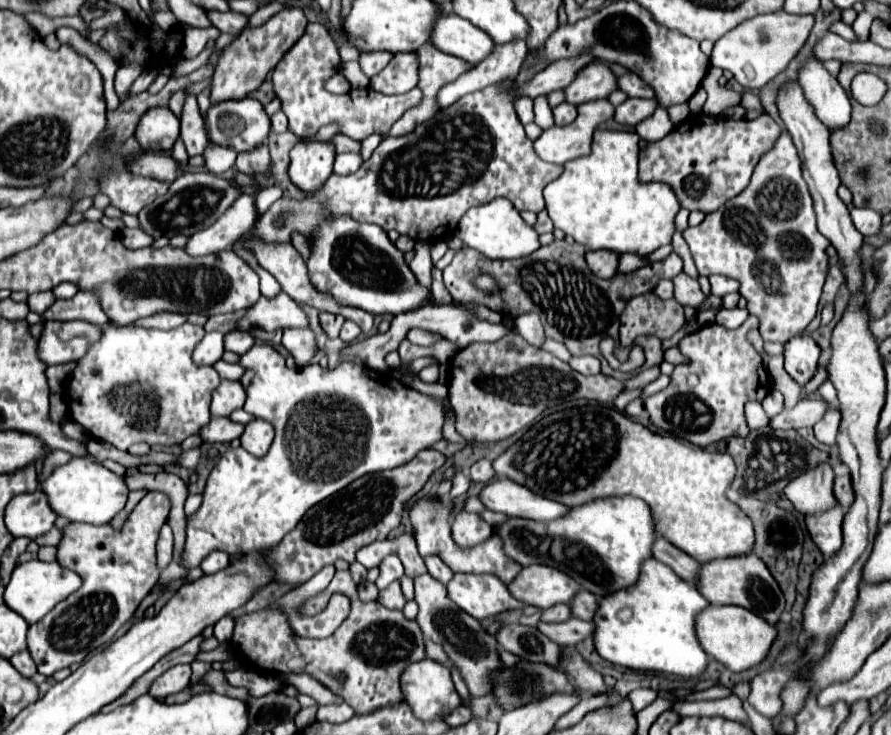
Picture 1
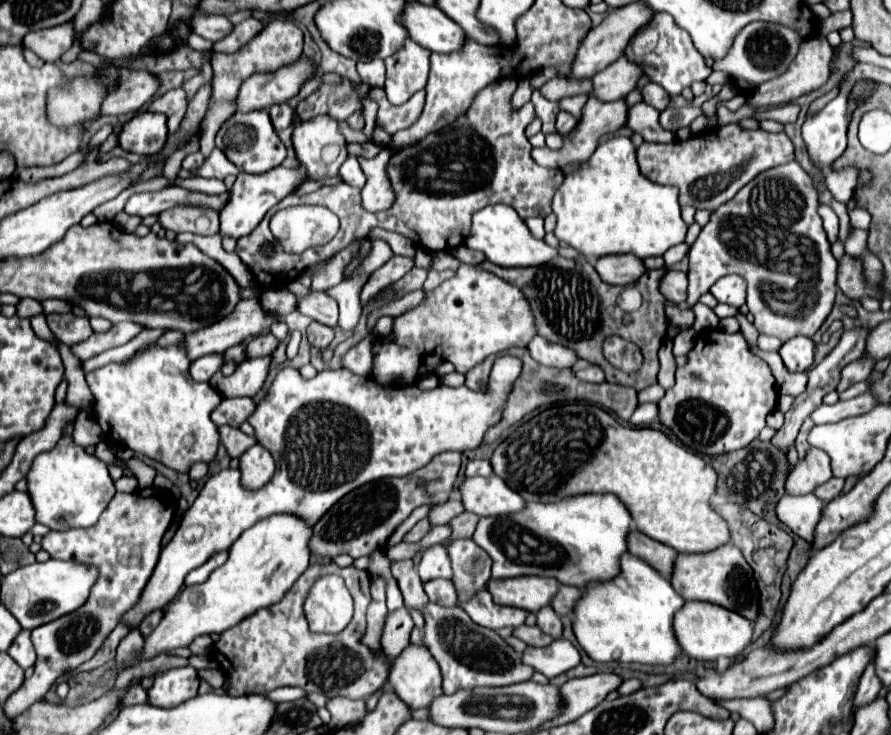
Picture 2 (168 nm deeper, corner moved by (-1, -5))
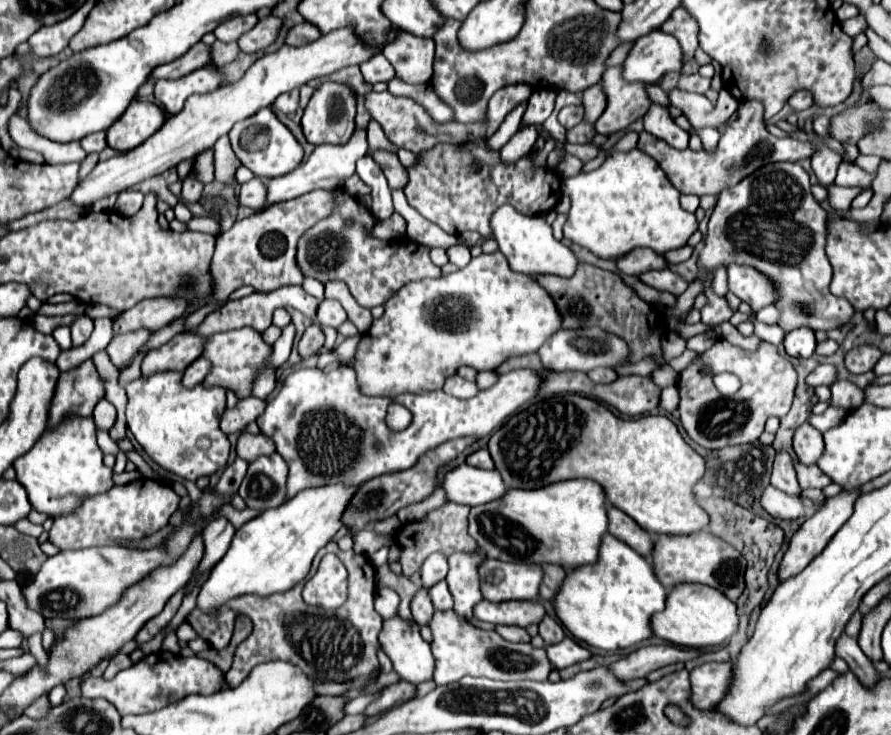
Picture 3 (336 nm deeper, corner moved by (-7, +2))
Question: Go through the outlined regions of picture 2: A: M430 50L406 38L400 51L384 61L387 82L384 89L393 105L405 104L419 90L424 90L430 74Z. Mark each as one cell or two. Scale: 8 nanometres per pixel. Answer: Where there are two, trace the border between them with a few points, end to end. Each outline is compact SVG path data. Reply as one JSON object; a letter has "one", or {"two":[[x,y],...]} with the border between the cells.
{"A":"one"}

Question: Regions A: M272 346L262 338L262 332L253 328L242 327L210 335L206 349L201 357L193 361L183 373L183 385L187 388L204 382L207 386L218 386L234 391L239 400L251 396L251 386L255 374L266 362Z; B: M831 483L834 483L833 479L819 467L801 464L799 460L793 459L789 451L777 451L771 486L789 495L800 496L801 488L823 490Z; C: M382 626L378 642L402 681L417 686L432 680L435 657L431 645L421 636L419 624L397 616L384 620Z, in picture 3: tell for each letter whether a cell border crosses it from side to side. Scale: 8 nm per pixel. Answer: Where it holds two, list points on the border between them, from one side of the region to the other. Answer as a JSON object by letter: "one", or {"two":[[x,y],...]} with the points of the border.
{"A":{"two":[[202,356],[211,363],[210,371],[204,381]]},"B":{"two":[[794,460],[793,465],[796,478],[801,487]]},"C":"one"}

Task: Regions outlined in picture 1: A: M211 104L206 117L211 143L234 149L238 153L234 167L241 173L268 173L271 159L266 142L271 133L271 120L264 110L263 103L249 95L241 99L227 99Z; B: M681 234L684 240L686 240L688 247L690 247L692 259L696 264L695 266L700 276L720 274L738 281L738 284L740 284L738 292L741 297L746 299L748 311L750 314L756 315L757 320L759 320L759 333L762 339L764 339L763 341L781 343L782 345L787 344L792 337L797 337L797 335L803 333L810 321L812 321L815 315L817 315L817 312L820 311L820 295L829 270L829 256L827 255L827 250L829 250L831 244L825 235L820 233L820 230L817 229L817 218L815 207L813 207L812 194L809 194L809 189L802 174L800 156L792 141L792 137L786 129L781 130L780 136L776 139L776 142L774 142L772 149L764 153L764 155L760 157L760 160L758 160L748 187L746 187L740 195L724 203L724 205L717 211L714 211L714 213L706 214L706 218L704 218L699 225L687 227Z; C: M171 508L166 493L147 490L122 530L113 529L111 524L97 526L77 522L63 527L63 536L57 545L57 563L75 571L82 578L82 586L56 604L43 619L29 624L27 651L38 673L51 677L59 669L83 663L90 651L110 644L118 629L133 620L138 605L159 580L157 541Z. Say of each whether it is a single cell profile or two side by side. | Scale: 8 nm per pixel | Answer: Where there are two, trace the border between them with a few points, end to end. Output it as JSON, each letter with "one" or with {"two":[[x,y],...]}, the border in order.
{"A":{"two":[[265,143],[260,143],[238,153]]},"B":"one","C":"one"}

